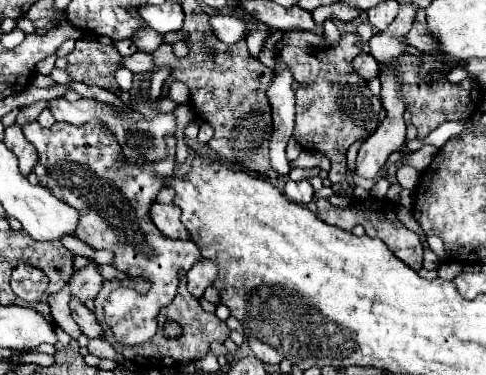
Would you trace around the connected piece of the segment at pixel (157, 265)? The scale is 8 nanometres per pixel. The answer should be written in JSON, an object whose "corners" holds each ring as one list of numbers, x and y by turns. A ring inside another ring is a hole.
{"corners":[[31,121,21,129,39,153,33,169,39,183,79,211,79,223,75,227,77,237,95,249,111,251,111,267,117,271,133,277,149,277,149,281,153,281,149,295,153,297,155,307,167,307,177,293,179,269,189,271,193,261,201,257,193,241,169,239,161,235,149,217,149,207,165,187,165,181,173,177,175,135,166,139,169,153,165,159,133,166,135,169,125,169,121,163,121,147,111,133,101,129,101,125,75,127,69,123,55,123,53,127,45,129,37,121]]}

